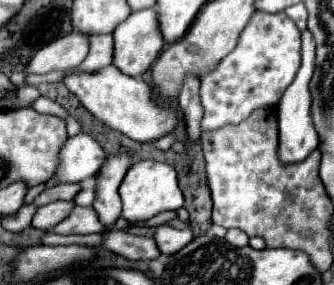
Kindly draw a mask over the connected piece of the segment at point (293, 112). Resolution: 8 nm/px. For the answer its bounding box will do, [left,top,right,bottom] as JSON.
[278,29,318,163]

